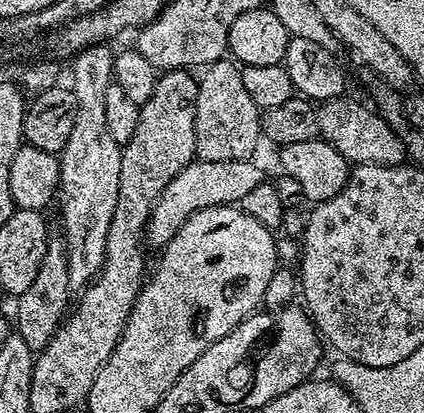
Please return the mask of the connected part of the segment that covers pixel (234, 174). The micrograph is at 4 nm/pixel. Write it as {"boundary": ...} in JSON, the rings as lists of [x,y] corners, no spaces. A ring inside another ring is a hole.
{"boundary":[[[242,158],[241,160],[225,160],[224,162],[205,162],[196,160],[181,168],[169,184],[161,192],[151,209],[151,218],[147,221],[145,242],[148,247],[162,248],[169,240],[173,240],[175,233],[197,212],[210,206],[233,206],[242,203],[249,191],[257,188],[265,180],[265,174],[255,160]]]}

